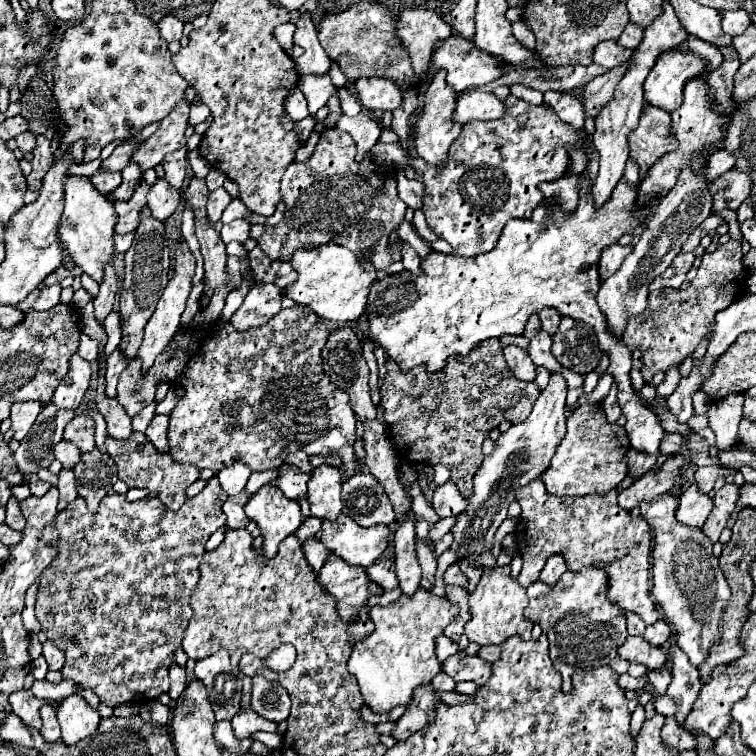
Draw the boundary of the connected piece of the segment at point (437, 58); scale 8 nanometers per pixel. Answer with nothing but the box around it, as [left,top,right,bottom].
[429,36,505,92]

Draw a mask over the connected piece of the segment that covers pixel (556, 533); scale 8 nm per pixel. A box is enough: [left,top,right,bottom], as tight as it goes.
[515,478,661,624]

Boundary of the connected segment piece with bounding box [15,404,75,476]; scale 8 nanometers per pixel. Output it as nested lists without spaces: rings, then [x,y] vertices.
[[[53,404],[43,408],[37,424],[33,424],[33,432],[29,432],[29,436],[15,450],[15,460],[23,476],[37,474],[41,468],[51,466],[55,460],[51,450],[63,440],[63,430],[73,418],[73,412],[61,412],[61,408],[53,408]]]

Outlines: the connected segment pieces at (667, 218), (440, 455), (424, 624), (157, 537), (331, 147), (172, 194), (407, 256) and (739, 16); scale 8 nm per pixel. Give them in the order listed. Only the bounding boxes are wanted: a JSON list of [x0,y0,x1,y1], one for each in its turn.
[[597,114,731,336],[381,340,539,496],[349,588,459,712],[35,476,227,706],[259,128,407,272],[147,180,179,222],[403,244,421,274],[721,10,751,36]]

